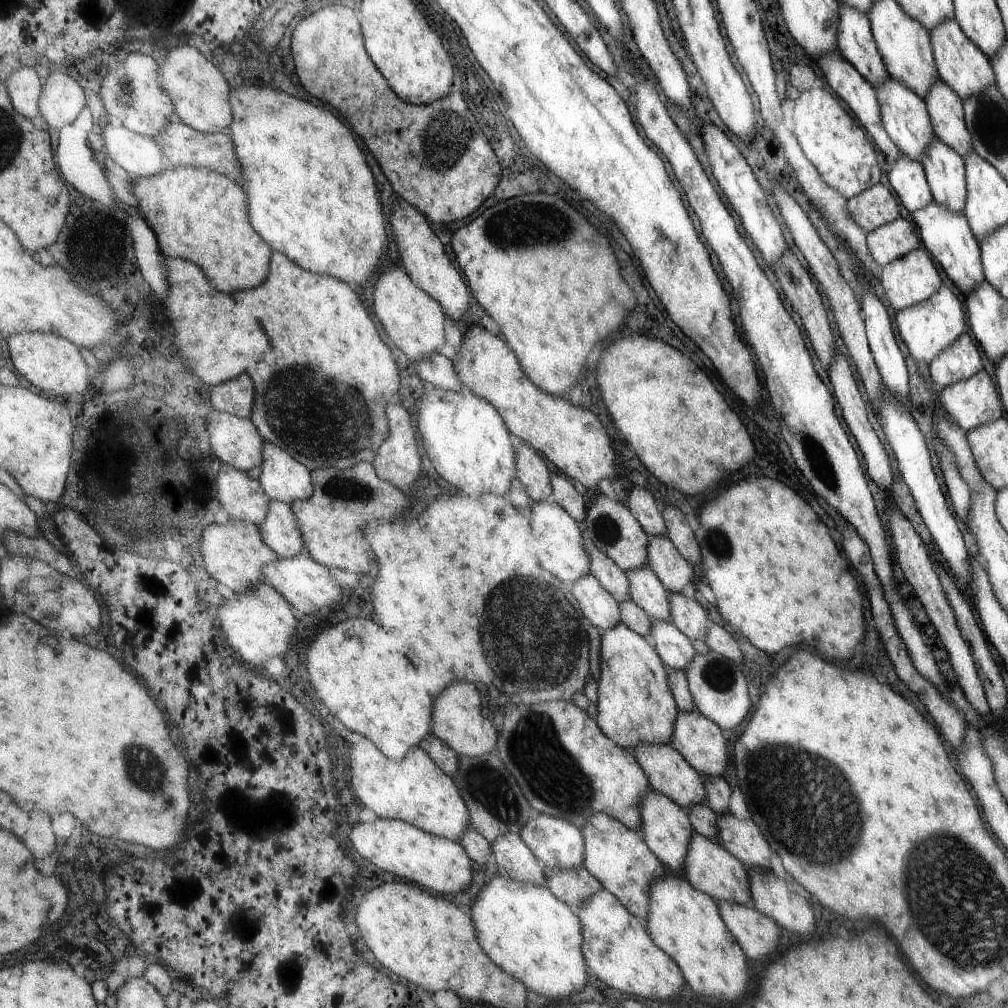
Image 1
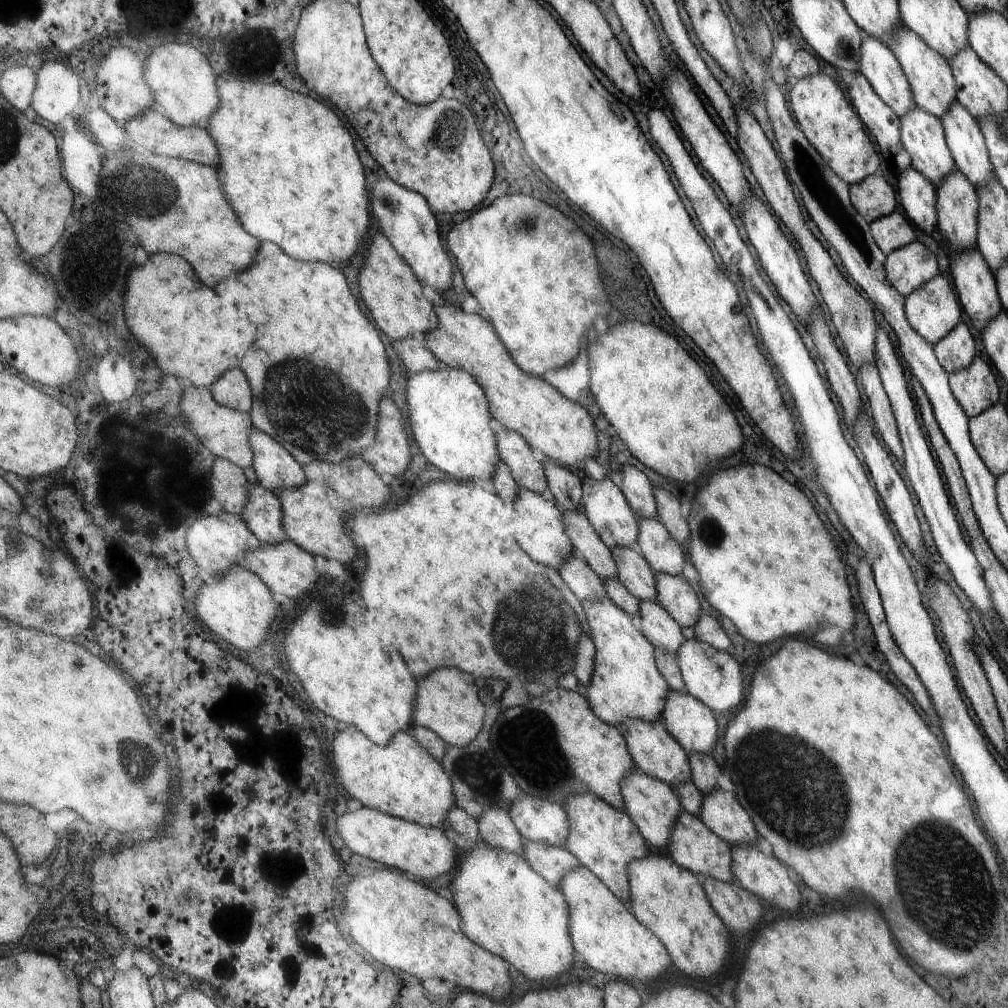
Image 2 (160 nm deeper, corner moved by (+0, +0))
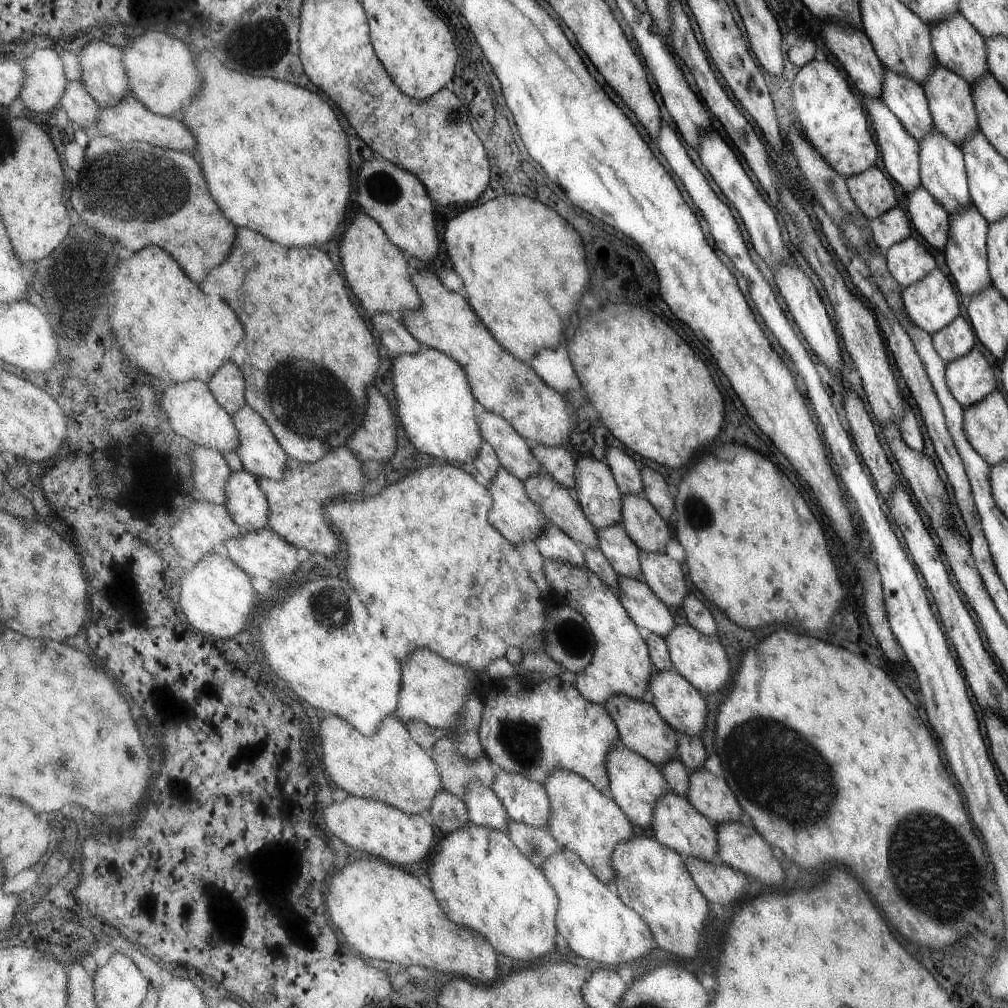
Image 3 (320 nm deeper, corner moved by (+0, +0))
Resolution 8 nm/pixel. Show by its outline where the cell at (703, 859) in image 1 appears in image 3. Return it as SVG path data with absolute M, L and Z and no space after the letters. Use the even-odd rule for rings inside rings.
M671 790L663 793L654 802L653 816L650 822L655 840L675 849L685 856L700 858L705 862L717 861L718 843L715 824L704 817L683 795L678 795Z

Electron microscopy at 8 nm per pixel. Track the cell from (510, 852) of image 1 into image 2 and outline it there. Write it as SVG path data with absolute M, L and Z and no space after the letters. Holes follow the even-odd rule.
M499 807L484 808L476 821L482 842L510 853L522 854L522 837L506 810Z

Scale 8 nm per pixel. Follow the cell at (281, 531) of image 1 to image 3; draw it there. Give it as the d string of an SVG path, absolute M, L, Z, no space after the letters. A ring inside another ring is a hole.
M245 468L232 472L226 490L226 507L245 532L269 526L269 499L255 473Z

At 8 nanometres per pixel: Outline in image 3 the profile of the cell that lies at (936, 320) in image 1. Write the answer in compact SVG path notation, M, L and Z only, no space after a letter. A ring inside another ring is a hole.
M939 268L902 287L900 297L906 316L930 335L960 314L955 292Z

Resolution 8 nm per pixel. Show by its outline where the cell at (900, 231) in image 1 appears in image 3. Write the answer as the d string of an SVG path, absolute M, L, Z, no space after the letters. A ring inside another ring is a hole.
M898 205L869 220L868 226L872 240L882 251L903 240L911 232L909 220Z

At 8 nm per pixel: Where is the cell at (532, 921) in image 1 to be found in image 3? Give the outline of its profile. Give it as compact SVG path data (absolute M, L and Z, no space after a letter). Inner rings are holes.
M467 821L442 838L440 848L432 854L429 862L431 890L451 920L457 924L467 924L469 928L475 928L475 932L483 932L483 936L487 936L487 940L491 940L501 954L513 960L533 962L555 950L553 938L558 932L555 926L558 895L546 875L515 846L505 831Z

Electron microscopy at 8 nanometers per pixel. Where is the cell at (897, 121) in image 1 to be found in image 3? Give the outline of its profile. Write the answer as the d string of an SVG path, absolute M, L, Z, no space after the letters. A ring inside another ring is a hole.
M933 128L930 133L918 141L918 144L921 186L926 188L927 192L939 201L939 204L942 204L949 215L958 213L962 208L967 207L971 202L971 196L961 148L947 140L947 137L944 137L937 128Z

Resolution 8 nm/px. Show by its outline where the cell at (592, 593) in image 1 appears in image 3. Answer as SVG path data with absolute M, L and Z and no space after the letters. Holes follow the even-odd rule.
M547 523L542 533L537 535L533 542L544 559L566 562L576 567L584 566L581 546L554 524Z

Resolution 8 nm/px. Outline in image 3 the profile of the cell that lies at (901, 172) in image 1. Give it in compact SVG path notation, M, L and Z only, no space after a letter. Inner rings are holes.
M921 184L905 195L907 212L917 234L937 253L943 252L948 242L949 213Z

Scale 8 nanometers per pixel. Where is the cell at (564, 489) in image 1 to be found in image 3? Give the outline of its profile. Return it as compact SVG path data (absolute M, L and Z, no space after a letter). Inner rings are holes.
M537 443L531 452L542 464L542 470L547 471L564 489L575 486L576 466L573 466L573 458L563 446Z

